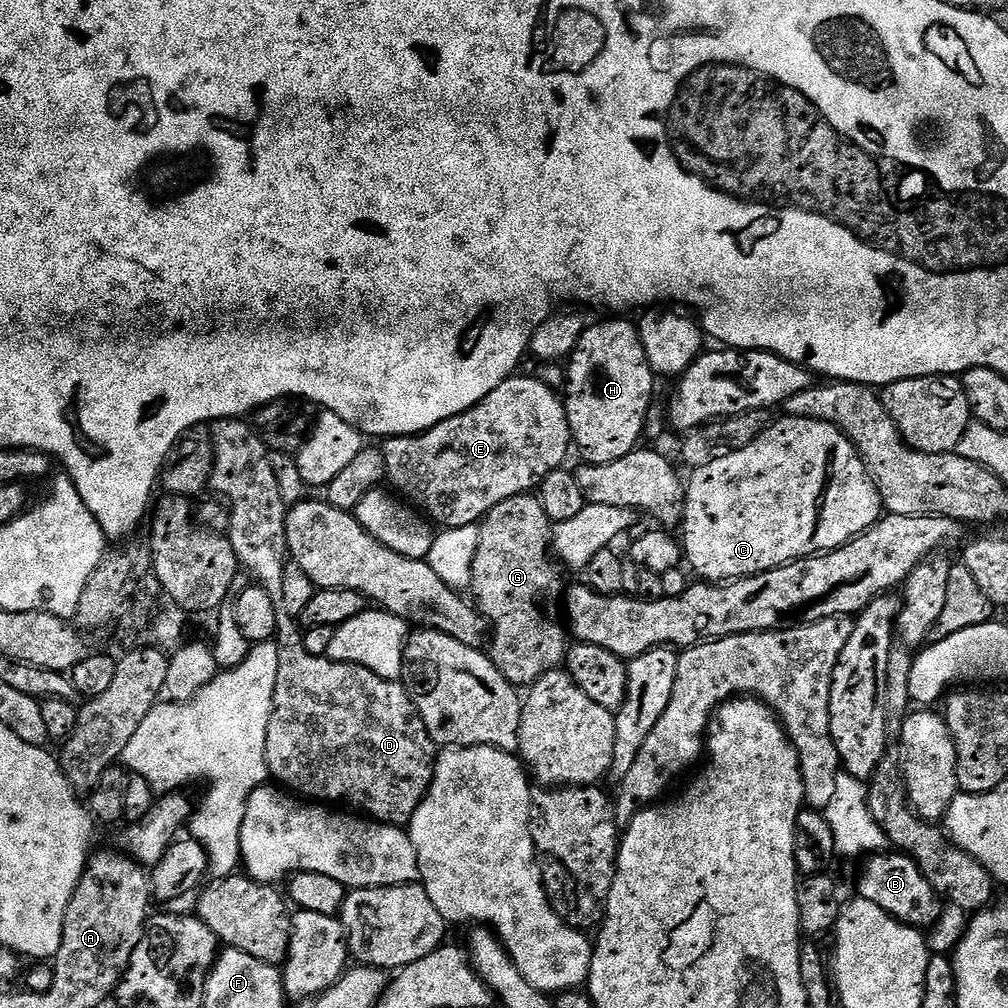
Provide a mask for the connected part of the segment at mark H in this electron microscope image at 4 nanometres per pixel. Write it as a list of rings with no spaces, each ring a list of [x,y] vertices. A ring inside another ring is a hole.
[[[604,318],[601,324],[589,323],[585,327],[582,338],[578,342],[578,346],[572,351],[572,355],[566,364],[566,379],[562,385],[562,399],[564,401],[564,409],[566,410],[566,418],[568,425],[572,431],[573,445],[585,457],[583,458],[589,464],[609,464],[610,462],[618,462],[622,458],[626,458],[626,454],[635,452],[638,445],[641,443],[640,435],[643,437],[646,432],[646,425],[648,423],[648,414],[653,411],[654,404],[652,404],[652,391],[656,388],[658,383],[657,377],[654,375],[650,362],[646,358],[646,350],[642,346],[642,338],[640,337],[640,329],[635,323],[632,324],[628,318]]]

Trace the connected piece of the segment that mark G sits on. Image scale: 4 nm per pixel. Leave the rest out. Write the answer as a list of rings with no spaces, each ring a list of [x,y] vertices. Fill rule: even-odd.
[[[536,494],[515,496],[506,502],[498,502],[498,506],[494,506],[494,510],[490,510],[479,525],[478,554],[474,554],[470,592],[476,595],[475,607],[480,609],[490,625],[490,655],[494,666],[498,666],[511,684],[531,686],[546,673],[557,671],[567,661],[570,647],[570,636],[565,625],[555,624],[540,609],[540,599],[560,584],[561,569],[550,551],[553,525]]]

